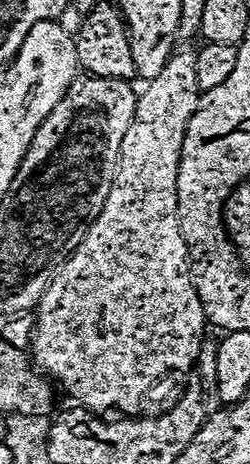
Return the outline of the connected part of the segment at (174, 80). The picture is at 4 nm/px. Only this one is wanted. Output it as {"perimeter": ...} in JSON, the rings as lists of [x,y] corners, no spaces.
{"perimeter":[[[194,50],[174,52],[169,62],[140,90],[135,107],[135,115],[131,127],[127,127],[127,135],[123,135],[121,144],[121,157],[117,161],[117,174],[111,183],[111,191],[107,191],[107,199],[99,211],[99,215],[91,223],[91,227],[85,232],[85,238],[79,243],[79,247],[62,260],[59,268],[54,272],[53,278],[45,288],[41,301],[37,304],[35,316],[37,316],[37,334],[33,337],[33,349],[31,357],[38,370],[44,371],[54,382],[59,383],[74,397],[78,406],[90,411],[105,411],[101,409],[113,409],[116,405],[125,405],[128,401],[137,401],[160,377],[173,373],[176,369],[189,369],[197,361],[201,353],[201,340],[207,330],[207,318],[203,311],[203,303],[197,294],[197,284],[193,281],[193,271],[189,264],[189,248],[181,234],[181,224],[177,214],[177,172],[181,162],[181,148],[187,131],[187,123],[191,115],[196,111],[202,90],[197,78],[197,53]]]}

